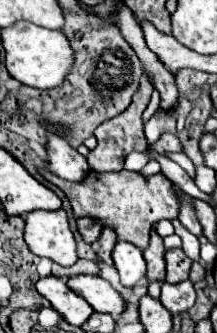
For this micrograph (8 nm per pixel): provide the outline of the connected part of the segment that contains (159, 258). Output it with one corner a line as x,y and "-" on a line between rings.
157,230
151,232
151,244
143,252
147,260
147,278
153,280
165,280
165,246

